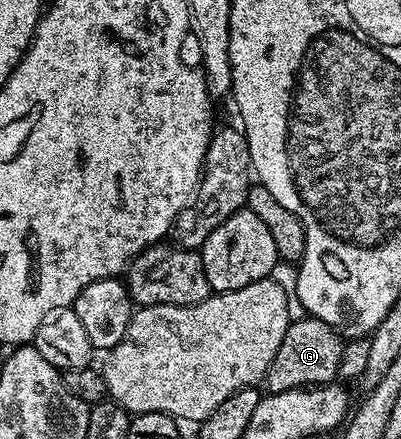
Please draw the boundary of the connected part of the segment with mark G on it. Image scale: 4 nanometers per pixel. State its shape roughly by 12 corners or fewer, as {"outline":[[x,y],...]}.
{"outline":[[312,317],[290,322],[270,392],[337,379],[345,343]]}

